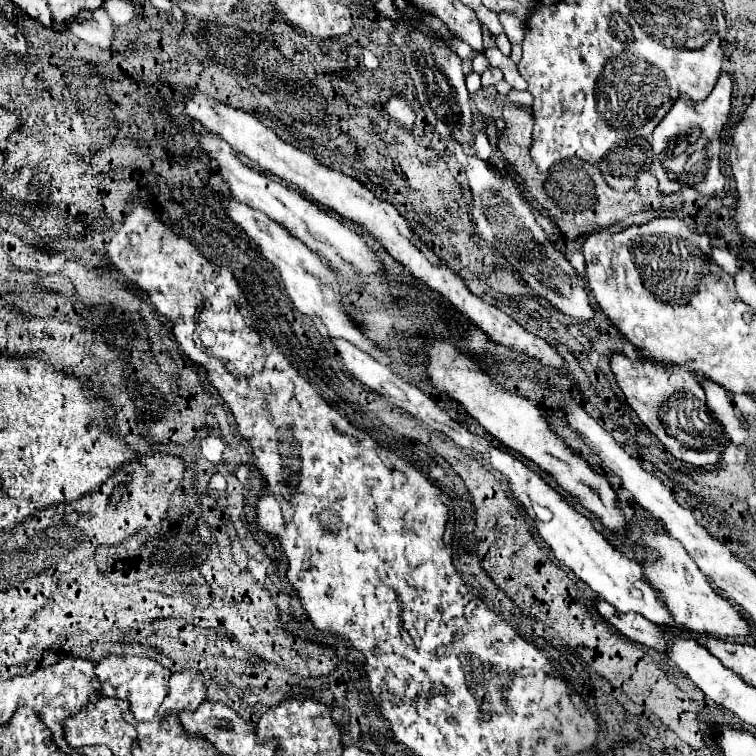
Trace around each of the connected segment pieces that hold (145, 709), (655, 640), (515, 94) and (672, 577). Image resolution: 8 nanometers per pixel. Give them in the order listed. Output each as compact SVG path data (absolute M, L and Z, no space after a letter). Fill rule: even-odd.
M106 655L94 669L102 693L108 697L128 699L132 712L138 721L153 721L157 718L160 703L168 693L168 679L170 671L162 667L158 661L148 657L134 657L134 655Z
M596 599L594 607L602 615L604 621L614 625L630 641L636 641L640 645L646 645L646 647L652 647L652 649L664 653L664 635L668 629L652 625L636 613L620 613L620 611L616 611L616 607L612 607L610 603L606 603L602 599Z
M512 89L512 91L508 93L508 99L510 99L512 103L520 105L520 107L530 107L530 105L532 105L532 95L530 95L528 91L516 91L516 89Z
M642 517L646 529L644 537L648 541L654 541L646 549L646 561L644 577L656 587L658 595L668 605L674 621L678 625L686 625L690 631L700 635L712 635L712 637L748 637L750 635L750 623L742 617L740 609L734 607L728 599L722 599L708 583L708 579L702 575L702 571L696 567L692 557L682 549L682 543L678 539L672 539L664 531L656 531L654 523L656 519Z

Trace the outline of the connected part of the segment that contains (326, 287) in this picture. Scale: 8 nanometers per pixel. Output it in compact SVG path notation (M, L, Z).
M220 193L220 201L222 201L222 205L224 205L226 217L228 217L230 221L234 221L236 225L240 225L240 227L246 231L246 235L248 235L256 245L260 245L262 255L272 263L272 267L276 267L276 269L280 271L282 281L284 281L284 287L286 287L286 293L288 293L288 297L292 299L292 303L296 305L298 311L304 311L304 315L310 315L310 317L312 317L312 315L320 317L322 323L324 323L326 329L328 329L328 335L332 335L332 337L342 337L342 339L346 339L346 341L354 343L356 347L360 347L362 351L370 353L372 357L376 357L380 363L390 365L388 357L386 357L380 349L376 349L372 343L368 343L366 337L364 337L364 333L362 333L356 325L352 325L350 317L344 313L342 303L340 303L342 295L340 295L340 289L338 289L338 281L336 281L334 273L320 261L320 257L318 257L316 253L312 253L312 251L310 251L304 243L300 243L296 237L288 235L288 231L282 229L276 221L268 219L268 215L264 215L264 213L258 211L258 209L252 209L252 207L246 205L246 203L236 201L230 193Z

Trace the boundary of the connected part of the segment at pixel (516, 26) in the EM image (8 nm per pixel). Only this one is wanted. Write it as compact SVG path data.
M500 11L498 13L498 19L504 25L506 35L510 37L510 41L520 43L522 37L524 37L524 21L520 21L512 11Z

